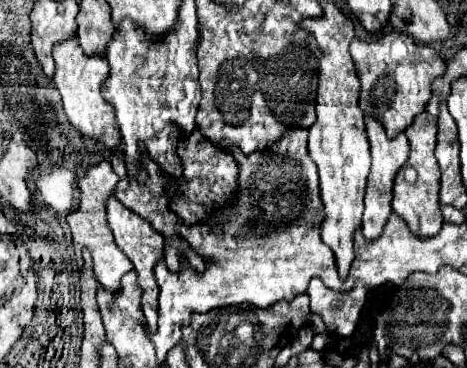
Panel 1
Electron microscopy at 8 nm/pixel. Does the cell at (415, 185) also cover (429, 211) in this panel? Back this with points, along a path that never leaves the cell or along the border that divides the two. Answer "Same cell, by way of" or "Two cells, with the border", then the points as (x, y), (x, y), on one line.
Same cell, by way of (424, 198)

